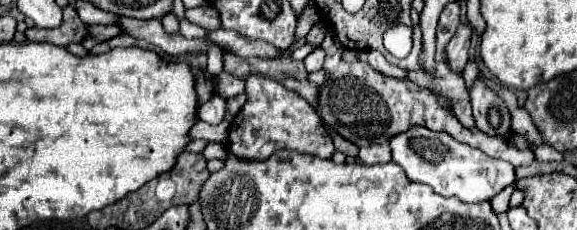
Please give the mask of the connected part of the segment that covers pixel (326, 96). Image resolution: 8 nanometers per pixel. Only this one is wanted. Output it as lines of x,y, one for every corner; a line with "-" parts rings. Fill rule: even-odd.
326,37
322,41
322,47
326,51
326,61
322,69
328,73
328,79
322,87
318,87
318,115
332,131
352,141
354,145
366,147
372,143
388,143
390,137
406,131
408,127
424,125
432,131
446,131
456,141
468,143
470,147
478,147
490,157
510,161
514,167
530,165
536,159
532,151
512,149
502,137
488,137
486,133
480,133
476,127
474,129
462,127
452,113
440,107
436,95
430,93
428,89
422,89
408,79
394,79
394,77
382,75
380,71
372,69
364,61
346,63
342,59
342,47
340,43
336,43
334,37
330,39

